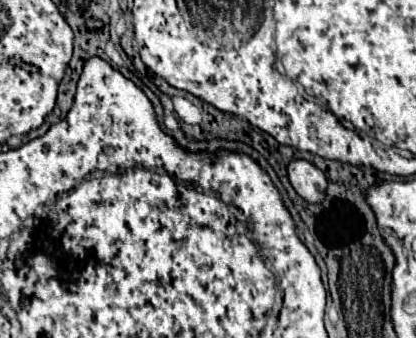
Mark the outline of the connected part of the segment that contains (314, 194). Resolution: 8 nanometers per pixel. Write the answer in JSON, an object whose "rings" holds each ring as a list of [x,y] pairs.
{"rings":[[[295,159],[287,165],[287,175],[289,175],[289,181],[291,181],[293,189],[297,191],[297,195],[301,195],[305,201],[319,203],[323,199],[325,187],[327,187],[327,177],[313,163],[309,163],[305,159]]]}

